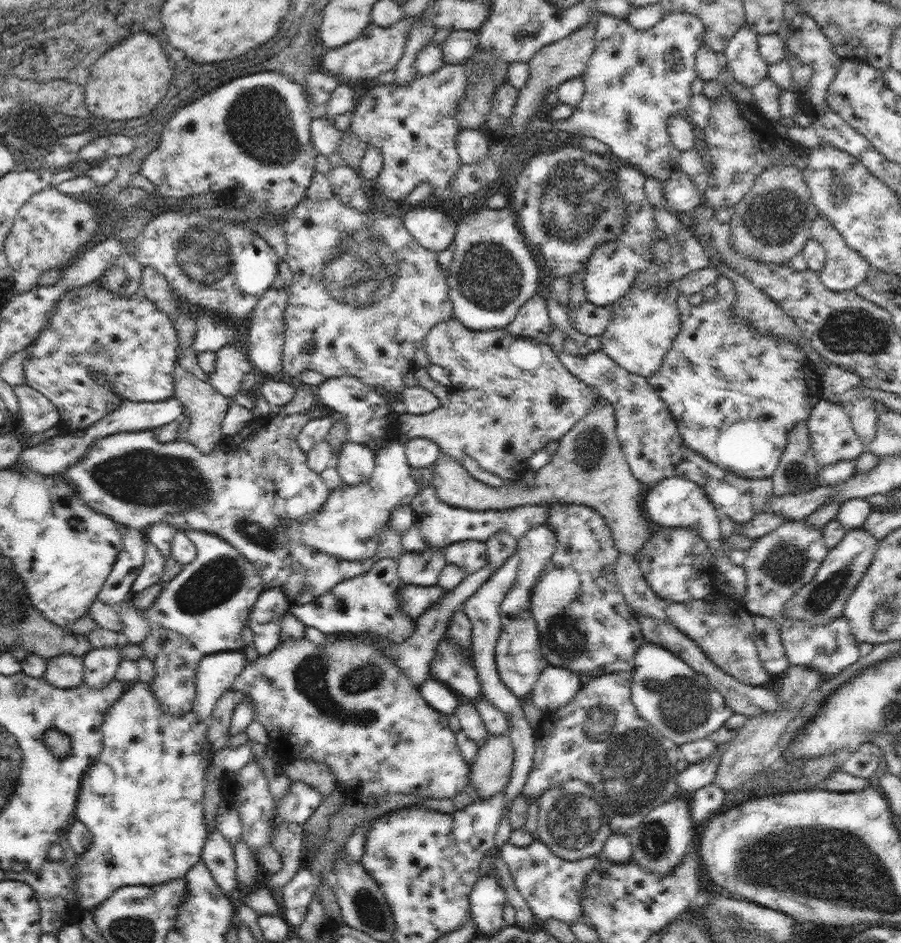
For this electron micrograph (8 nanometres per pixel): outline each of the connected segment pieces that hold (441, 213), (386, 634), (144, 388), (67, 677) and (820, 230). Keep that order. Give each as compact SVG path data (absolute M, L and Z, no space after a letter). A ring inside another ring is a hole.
M424 206L414 207L403 219L404 226L414 238L428 250L439 253L446 250L448 246L453 244L457 231L457 224L451 220L451 212L445 207L427 208Z
M382 557L364 574L339 582L330 592L321 594L308 604L292 604L289 611L306 627L316 628L325 636L366 634L398 646L412 637L417 621L399 609L401 602L397 596L404 584L401 584L397 570L396 560Z
M98 279L84 287L66 291L61 295L54 310L50 324L46 324L37 336L37 340L34 340L24 350L27 352L25 383L41 392L54 403L54 406L57 406L60 418L59 426L64 434L86 430L90 425L110 414L110 412L114 412L122 404L122 398L131 401L156 402L168 400L171 396L175 396L173 372L178 361L177 346L179 345L179 338L177 330L175 329L173 320L167 314L164 314L151 300L148 300L142 290L138 290L132 296L120 296L119 294L112 293L112 291L108 291L108 289L104 289L102 287L102 280ZM95 372L98 372L101 378L112 382L112 386L107 387L96 383L95 378L91 375L91 373Z
M65 652L46 660L46 670L43 678L51 686L72 689L84 681L83 658L69 655Z
M817 217L810 227L810 236L815 238L825 250L825 265L822 271L818 274L820 281L826 288L836 291L848 291L856 289L860 282L870 278L873 273L871 264L861 257L859 252L852 250L843 239L843 236L837 231L837 228L826 218Z

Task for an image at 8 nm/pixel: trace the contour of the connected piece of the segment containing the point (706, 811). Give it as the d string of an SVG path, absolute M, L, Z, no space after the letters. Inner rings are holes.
M712 782L689 795L695 826L708 822L714 814L720 812L720 806L724 802L724 789L720 786L720 783Z

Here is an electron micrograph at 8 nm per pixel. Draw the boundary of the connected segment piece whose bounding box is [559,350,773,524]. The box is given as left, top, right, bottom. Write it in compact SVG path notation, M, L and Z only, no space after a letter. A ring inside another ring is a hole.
M602 350L587 355L570 355L562 351L559 359L574 376L584 384L593 386L599 396L611 402L621 449L633 475L645 488L656 486L657 482L671 476L687 478L704 489L719 513L728 515L737 524L748 522L763 512L765 502L773 495L771 477L740 477L714 465L703 454L686 446L666 403L646 377L622 368Z

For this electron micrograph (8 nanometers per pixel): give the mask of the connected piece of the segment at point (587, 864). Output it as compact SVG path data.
M535 840L524 848L508 842L498 849L500 856L509 866L520 895L537 918L537 922L546 922L551 918L561 920L569 926L584 922L585 916L580 901L585 893L585 884L589 874L592 874L599 865L598 855L581 858L577 861L566 861L554 855L550 851L550 847L539 840Z

